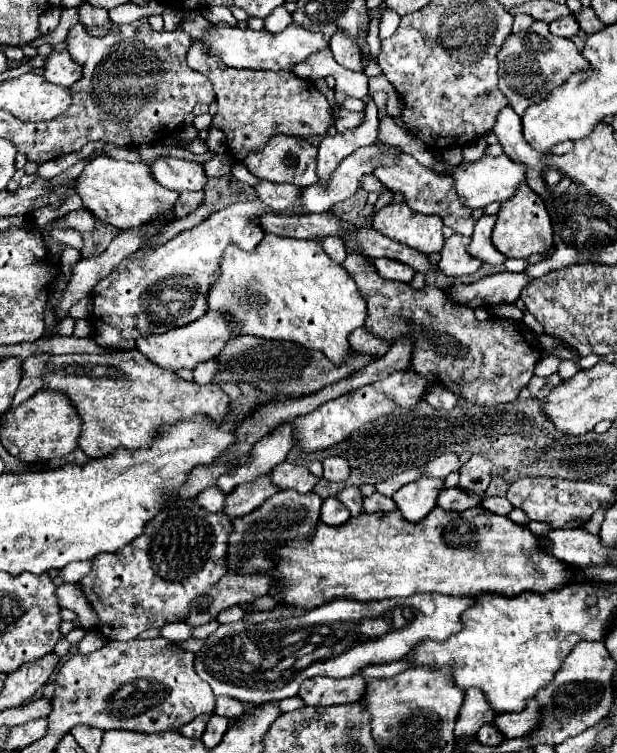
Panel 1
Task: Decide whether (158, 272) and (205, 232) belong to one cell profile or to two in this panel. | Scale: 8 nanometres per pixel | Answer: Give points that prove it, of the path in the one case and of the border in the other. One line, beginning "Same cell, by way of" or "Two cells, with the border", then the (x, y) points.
Same cell, by way of (187, 256)

